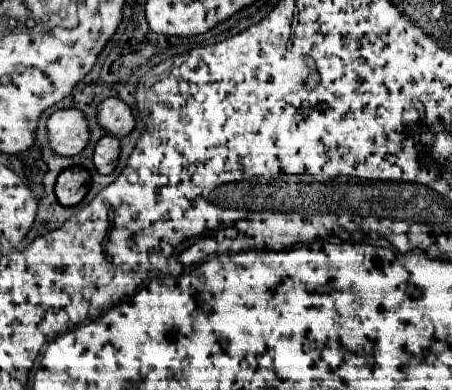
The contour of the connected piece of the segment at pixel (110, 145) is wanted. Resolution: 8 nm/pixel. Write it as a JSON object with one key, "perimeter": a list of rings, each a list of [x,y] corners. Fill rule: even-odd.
{"perimeter":[[[104,136],[98,140],[94,146],[94,156],[92,162],[100,174],[110,174],[116,168],[118,162],[118,138],[114,136]]]}

